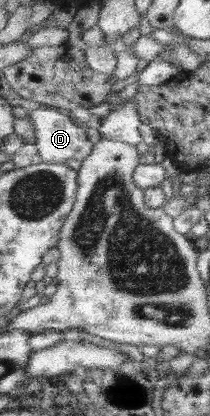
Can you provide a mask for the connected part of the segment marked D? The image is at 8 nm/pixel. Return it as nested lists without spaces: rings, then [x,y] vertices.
[[[39,107],[27,112],[43,162],[82,162],[93,152],[94,145],[87,139],[87,133],[71,117],[55,108]]]

